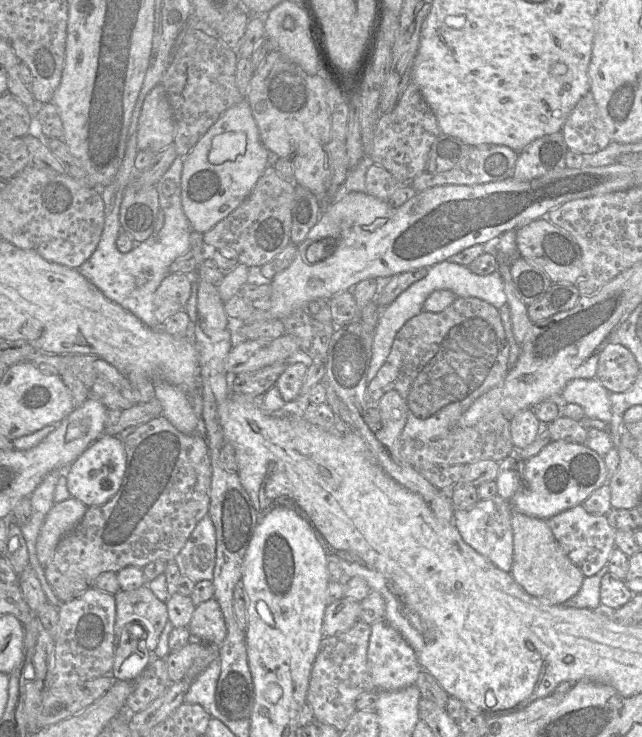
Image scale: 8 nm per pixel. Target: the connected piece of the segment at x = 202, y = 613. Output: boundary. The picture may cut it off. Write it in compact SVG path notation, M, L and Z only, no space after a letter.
M215 598L197 605L188 625L192 640L219 647L227 629L220 605Z

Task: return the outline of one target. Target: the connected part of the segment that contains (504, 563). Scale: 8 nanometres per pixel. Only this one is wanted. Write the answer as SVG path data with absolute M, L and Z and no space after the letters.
M497 494L490 499L479 499L469 510L455 510L453 514L453 524L462 540L497 568L509 573L513 565L512 509L511 501Z

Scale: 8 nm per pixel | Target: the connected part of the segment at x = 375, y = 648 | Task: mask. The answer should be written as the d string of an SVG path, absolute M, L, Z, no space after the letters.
M384 619L376 621L370 626L367 661L376 691L395 691L415 685L421 667L411 645L398 630Z

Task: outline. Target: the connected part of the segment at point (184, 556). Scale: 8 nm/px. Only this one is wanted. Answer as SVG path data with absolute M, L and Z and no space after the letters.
M205 515L196 525L175 557L180 574L194 583L213 580L216 560L216 532L211 518Z

